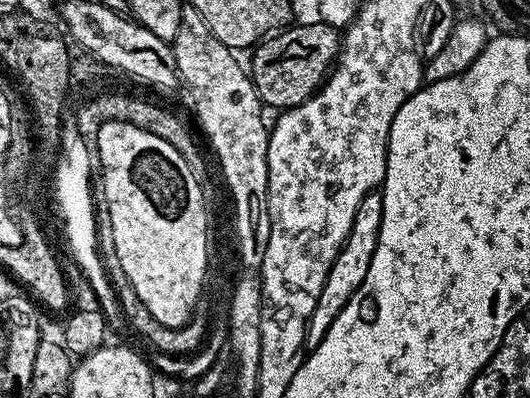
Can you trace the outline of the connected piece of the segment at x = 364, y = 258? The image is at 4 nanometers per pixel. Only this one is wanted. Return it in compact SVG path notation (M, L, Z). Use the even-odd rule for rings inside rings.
M371 193L359 201L359 209L355 209L355 221L345 238L345 244L339 249L331 269L327 273L327 281L323 285L323 293L319 293L319 301L315 313L311 313L309 324L305 330L305 346L312 349L323 341L327 329L339 317L343 305L363 285L363 277L367 277L367 269L371 269L371 257L375 257L375 245L379 241L379 229L383 221L383 201L380 194Z

